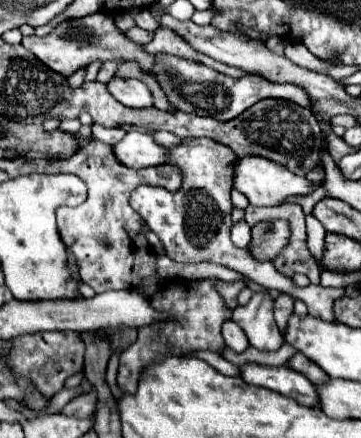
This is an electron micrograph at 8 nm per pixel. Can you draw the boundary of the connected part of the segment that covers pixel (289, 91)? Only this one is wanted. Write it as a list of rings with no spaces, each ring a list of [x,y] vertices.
[[[155,54],[155,64],[153,64],[153,76],[167,94],[169,102],[181,110],[181,112],[195,112],[197,116],[211,116],[215,120],[227,122],[237,118],[241,112],[245,112],[249,106],[259,102],[261,98],[285,98],[293,100],[295,104],[301,104],[303,108],[313,108],[313,100],[309,94],[297,86],[297,84],[279,84],[279,82],[269,82],[261,80],[259,76],[243,76],[243,78],[231,78],[225,76],[201,62],[195,60],[185,60],[173,54]]]

